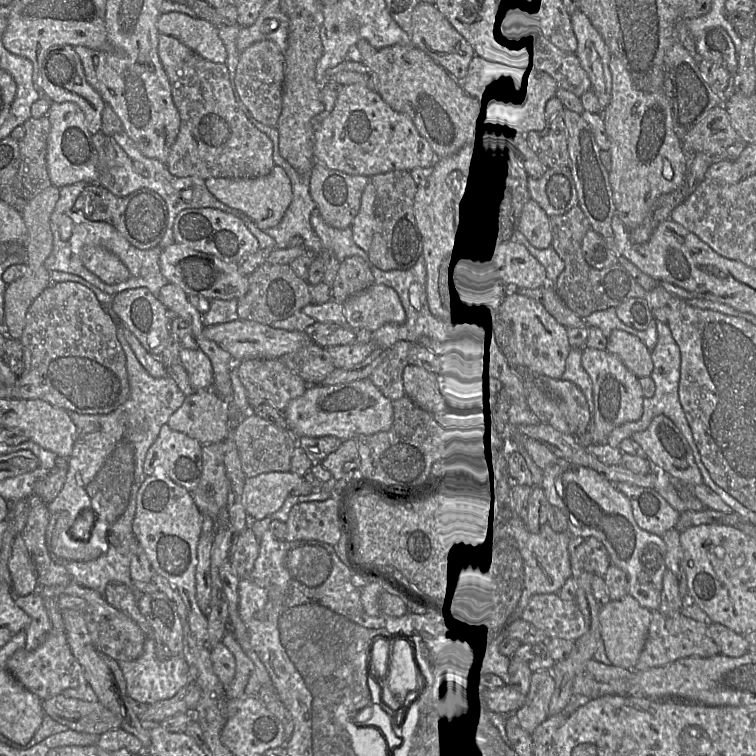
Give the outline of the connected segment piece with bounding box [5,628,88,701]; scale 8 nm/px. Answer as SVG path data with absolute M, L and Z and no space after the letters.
M52 628L42 643L34 650L20 649L6 662L5 668L27 690L40 700L62 694L69 688L88 684L84 670L72 653L65 631Z

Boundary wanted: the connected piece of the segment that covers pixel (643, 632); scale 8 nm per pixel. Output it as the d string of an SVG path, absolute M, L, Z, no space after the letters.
M630 594L620 600L611 600L600 608L601 639L605 646L606 655L613 666L634 670L645 646L651 616L652 612L642 607Z

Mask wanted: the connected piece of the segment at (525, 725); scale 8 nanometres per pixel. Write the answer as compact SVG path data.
M551 670L532 673L525 702L513 713L519 725L528 733L531 734L549 716L554 690L555 680Z

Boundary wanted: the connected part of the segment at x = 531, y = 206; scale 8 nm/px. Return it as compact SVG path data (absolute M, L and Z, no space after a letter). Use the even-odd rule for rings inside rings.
M532 199L522 209L518 229L534 247L547 249L552 246L550 217Z

